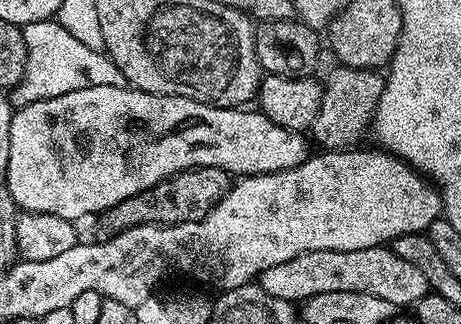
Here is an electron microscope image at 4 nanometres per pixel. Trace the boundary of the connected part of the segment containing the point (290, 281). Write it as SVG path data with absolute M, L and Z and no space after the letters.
M375 246L365 250L319 250L305 252L266 268L258 277L260 289L270 296L280 297L293 304L303 303L305 299L322 292L369 293L370 296L388 300L397 308L411 307L415 302L429 293L429 286L422 272L407 260L395 254L391 248Z

